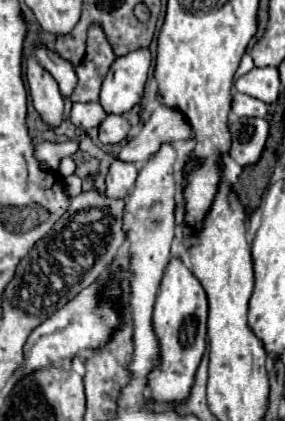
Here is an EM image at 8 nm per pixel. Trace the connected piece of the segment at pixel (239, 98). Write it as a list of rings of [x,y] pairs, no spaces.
[[[238,92],[234,96],[234,102],[232,102],[232,112],[236,116],[260,116],[260,118],[264,118],[266,116],[266,104],[260,102],[258,98],[252,98],[252,96]]]

